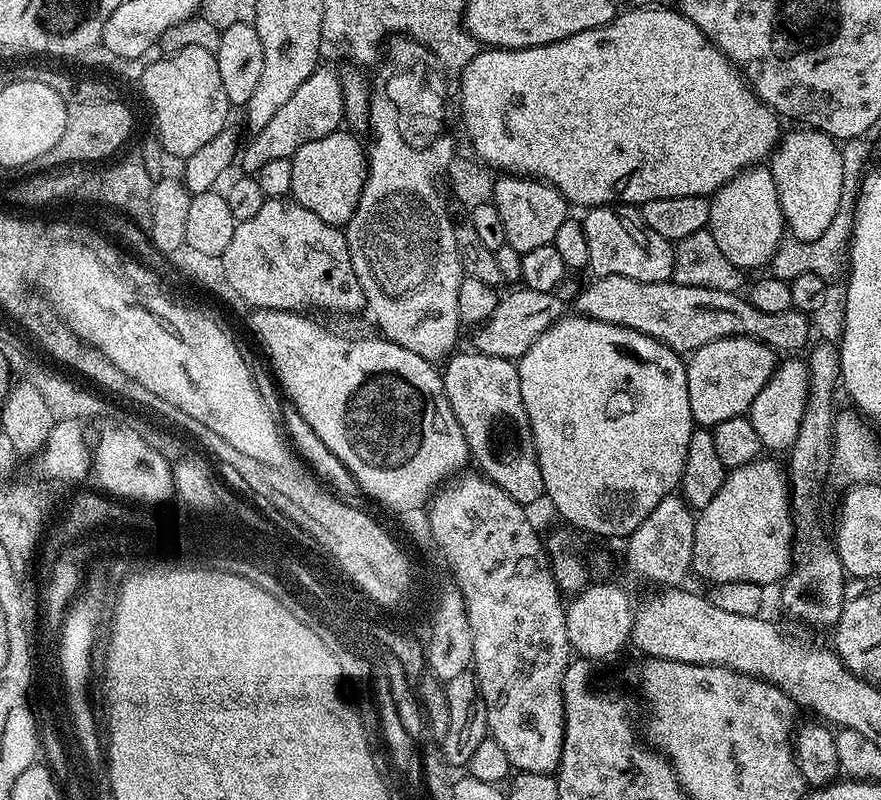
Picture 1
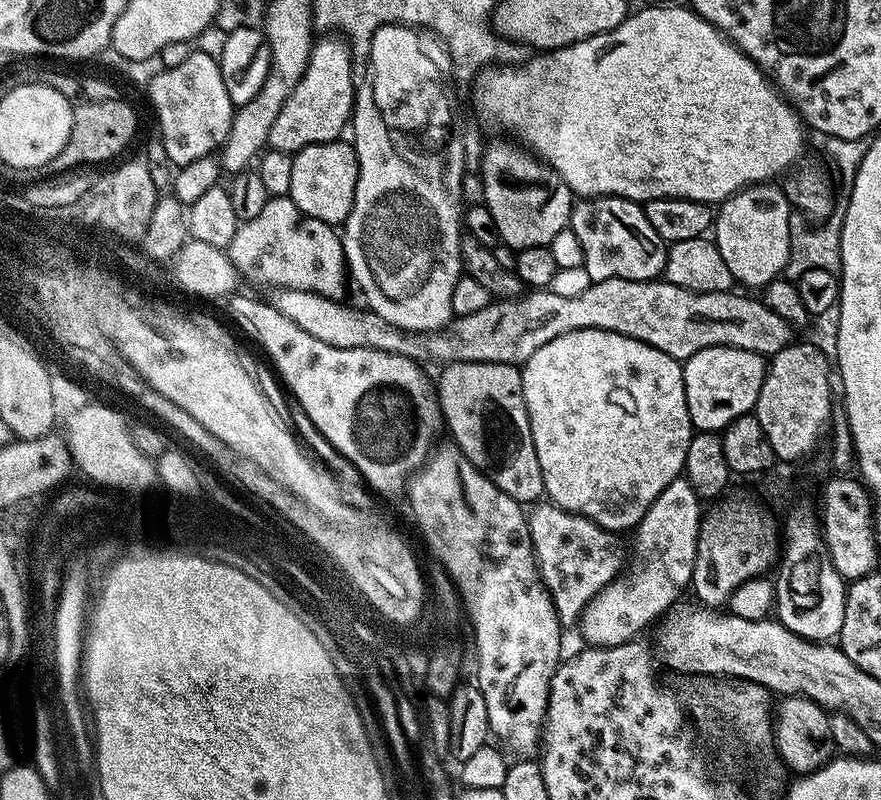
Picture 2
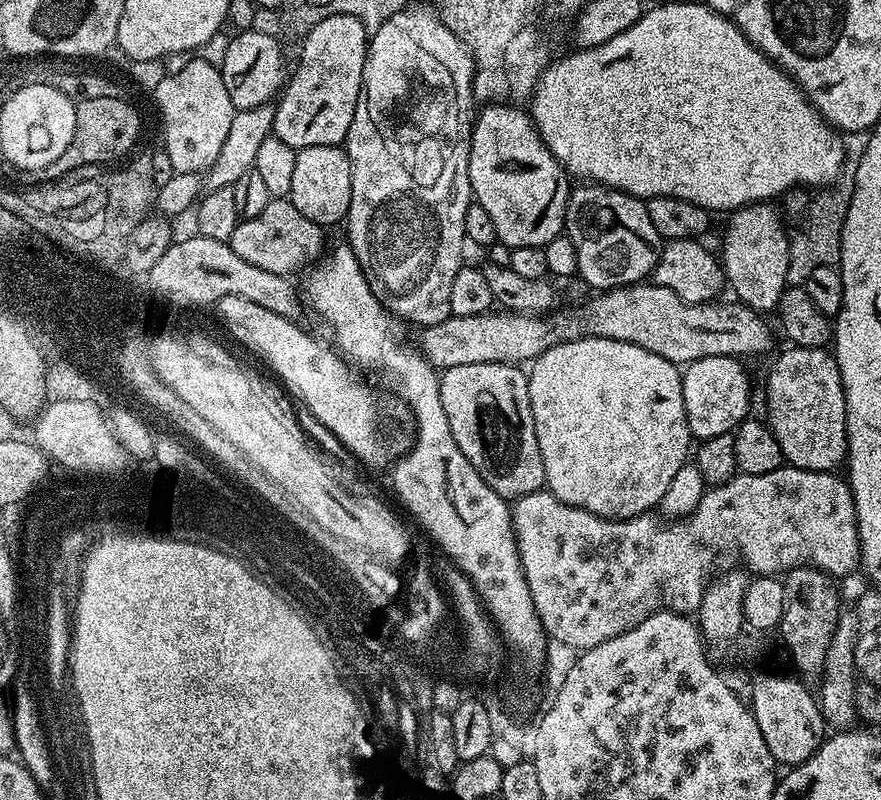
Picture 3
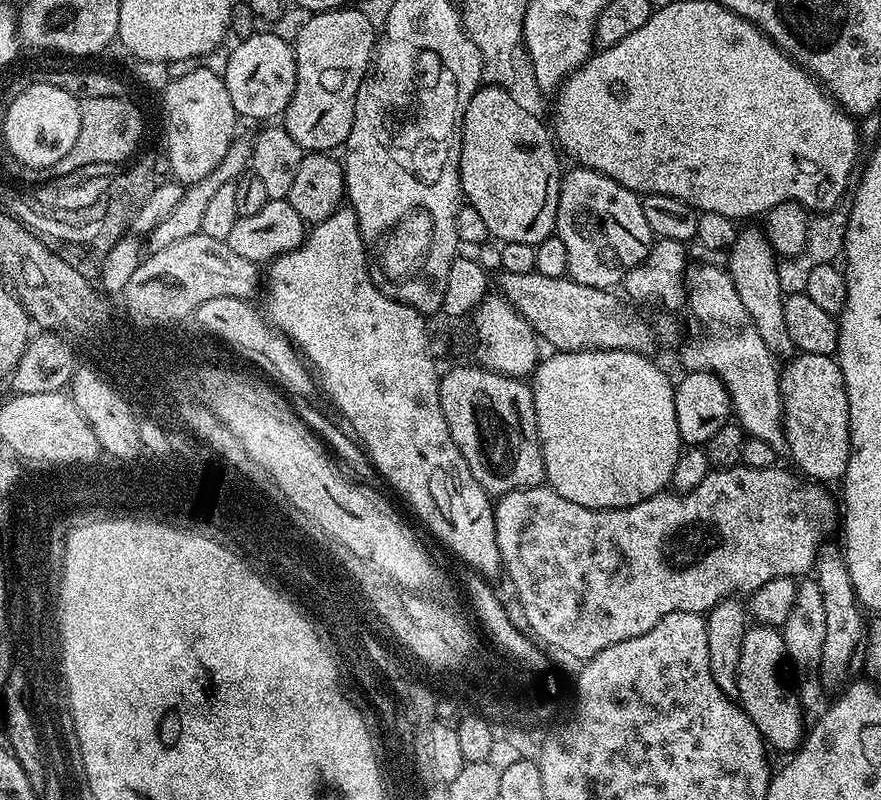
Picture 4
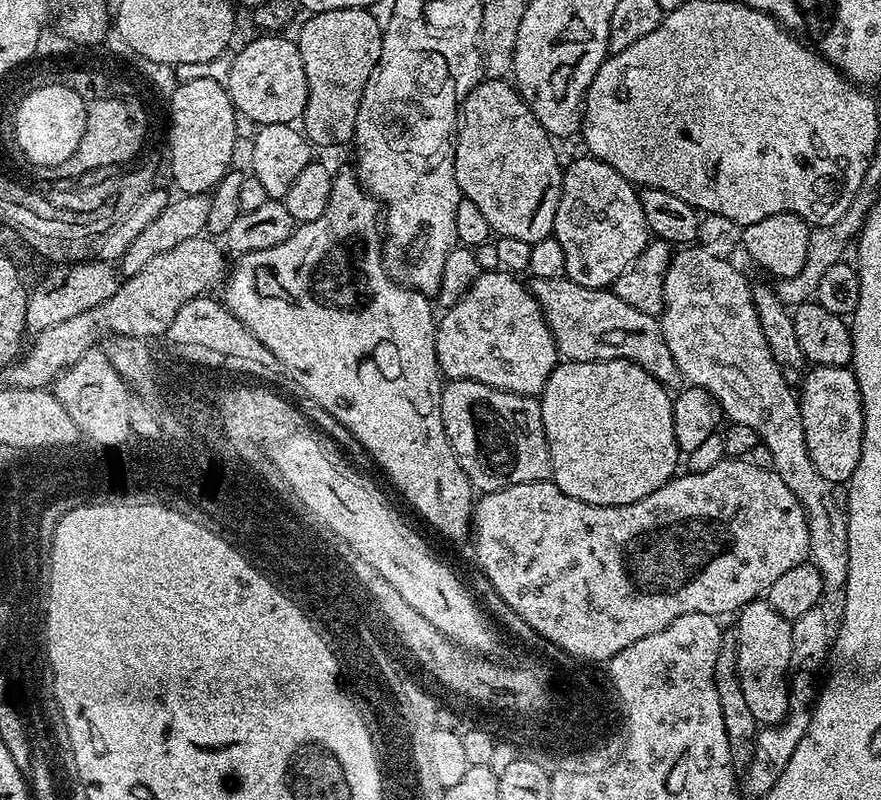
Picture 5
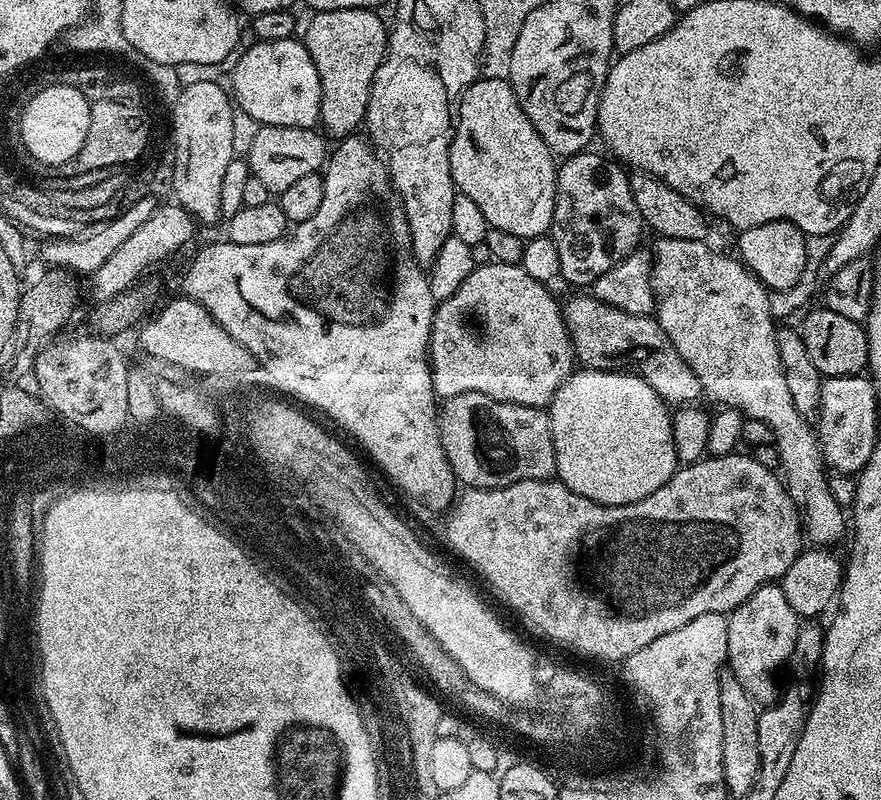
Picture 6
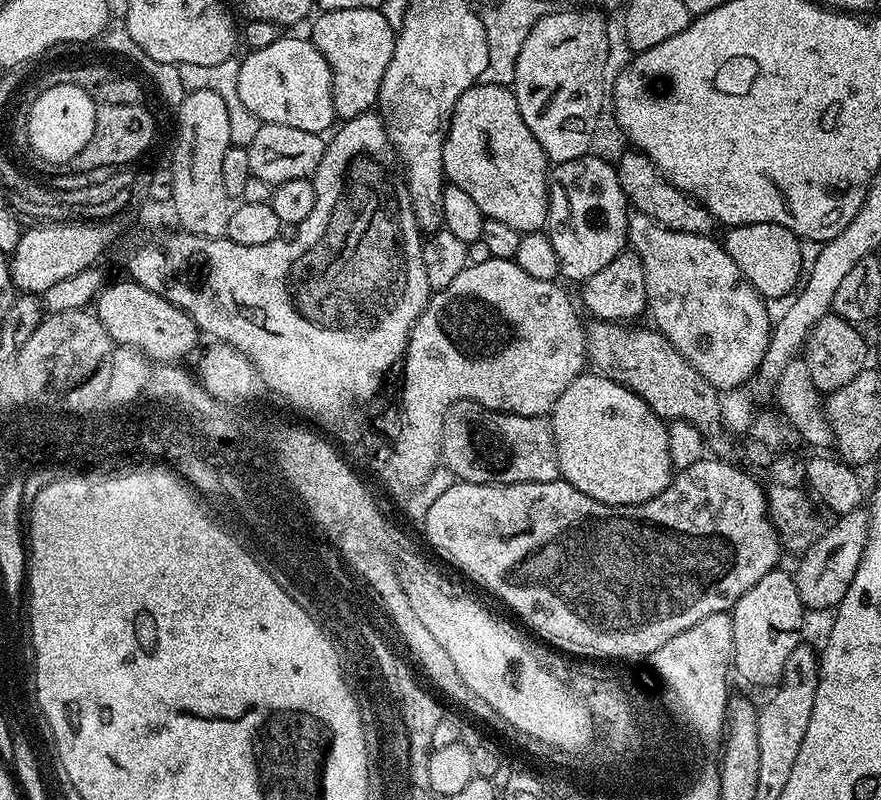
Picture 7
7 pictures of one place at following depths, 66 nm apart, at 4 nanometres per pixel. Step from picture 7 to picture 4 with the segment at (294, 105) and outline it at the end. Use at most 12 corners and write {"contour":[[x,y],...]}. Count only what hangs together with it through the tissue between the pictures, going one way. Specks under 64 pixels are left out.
{"contour":[[246,37],[222,64],[237,117],[283,117],[296,49]]}

